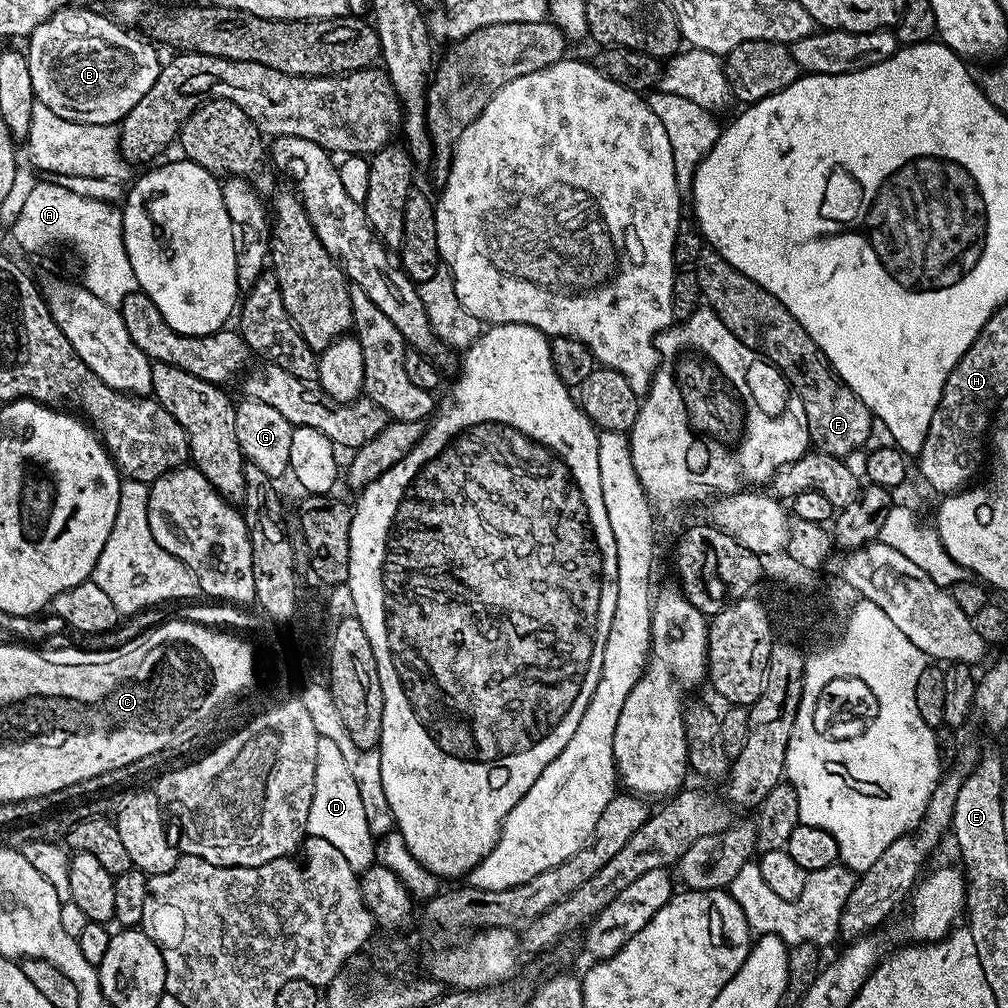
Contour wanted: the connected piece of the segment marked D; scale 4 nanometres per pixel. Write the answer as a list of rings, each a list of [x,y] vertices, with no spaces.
[[[326,737],[318,742],[318,762],[314,770],[314,798],[310,802],[308,836],[326,838],[350,862],[357,874],[372,867],[378,856],[378,844],[367,826],[365,811],[362,810],[361,795],[357,783],[350,774],[346,761],[338,747]]]

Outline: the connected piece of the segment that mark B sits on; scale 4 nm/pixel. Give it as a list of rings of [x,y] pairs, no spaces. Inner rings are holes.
[[[69,6],[58,10],[46,22],[42,22],[27,37],[26,55],[30,66],[30,82],[34,82],[34,94],[58,118],[76,120],[80,124],[114,124],[120,121],[142,99],[146,90],[154,86],[162,67],[159,56],[147,39],[139,40],[127,32],[111,15],[99,16],[88,8]]]

